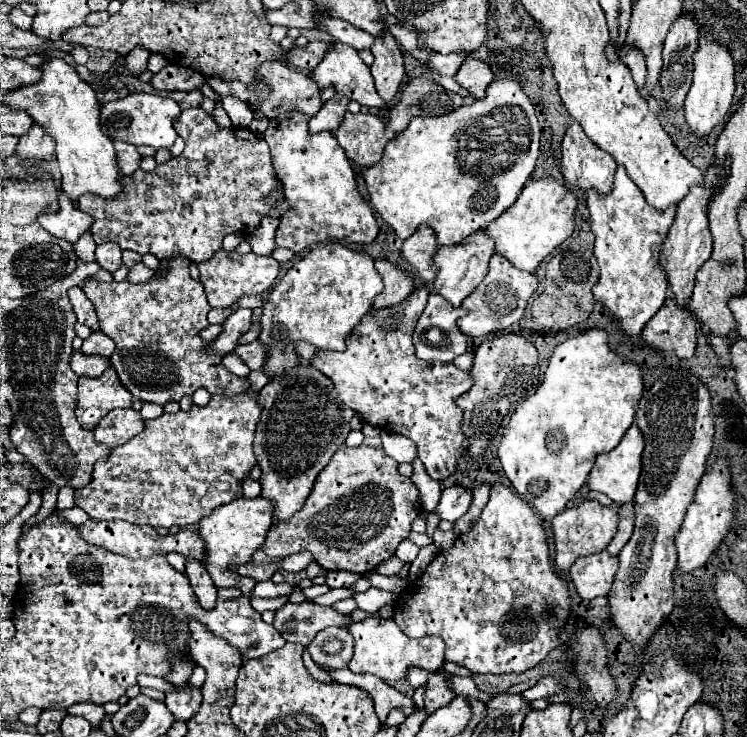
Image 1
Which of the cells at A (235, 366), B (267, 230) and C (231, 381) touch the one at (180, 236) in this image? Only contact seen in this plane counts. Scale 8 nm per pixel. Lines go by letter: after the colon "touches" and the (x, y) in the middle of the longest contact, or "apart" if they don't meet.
A: apart
B: touches (261, 220)
C: touches (176, 257)

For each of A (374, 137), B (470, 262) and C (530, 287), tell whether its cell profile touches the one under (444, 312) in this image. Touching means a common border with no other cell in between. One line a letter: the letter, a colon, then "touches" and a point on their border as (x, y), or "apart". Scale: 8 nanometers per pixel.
A: apart
B: touches (444, 298)
C: touches (457, 324)

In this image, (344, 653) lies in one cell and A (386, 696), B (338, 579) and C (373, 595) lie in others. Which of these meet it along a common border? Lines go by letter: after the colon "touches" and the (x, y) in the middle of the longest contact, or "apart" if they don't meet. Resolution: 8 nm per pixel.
A: touches (338, 669)
B: apart
C: apart

